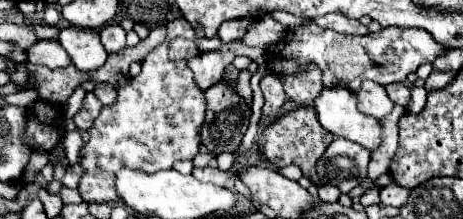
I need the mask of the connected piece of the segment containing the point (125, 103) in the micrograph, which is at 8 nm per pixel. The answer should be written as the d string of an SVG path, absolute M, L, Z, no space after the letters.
M183 17L169 23L167 39L163 45L155 47L145 59L139 77L131 79L123 89L117 91L117 103L103 107L93 127L89 129L89 143L81 149L79 163L85 167L85 175L79 183L79 193L87 203L107 203L117 201L113 189L113 173L121 167L127 169L145 169L149 173L171 169L179 159L193 159L199 153L201 137L199 129L205 117L205 95L197 89L193 73L187 67L187 61L169 61L169 39L171 37L189 37L197 41L201 53L221 47L221 39L197 39L193 27Z

